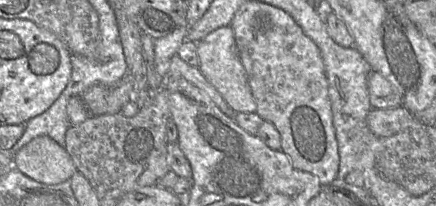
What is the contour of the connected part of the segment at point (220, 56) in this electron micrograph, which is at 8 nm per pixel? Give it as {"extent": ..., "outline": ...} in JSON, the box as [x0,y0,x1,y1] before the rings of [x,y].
{"extent":[197,26,256,113],"outline":[[[231,26],[220,27],[197,43],[199,70],[236,112],[255,113],[256,102],[252,96],[244,67],[240,61]]]}

